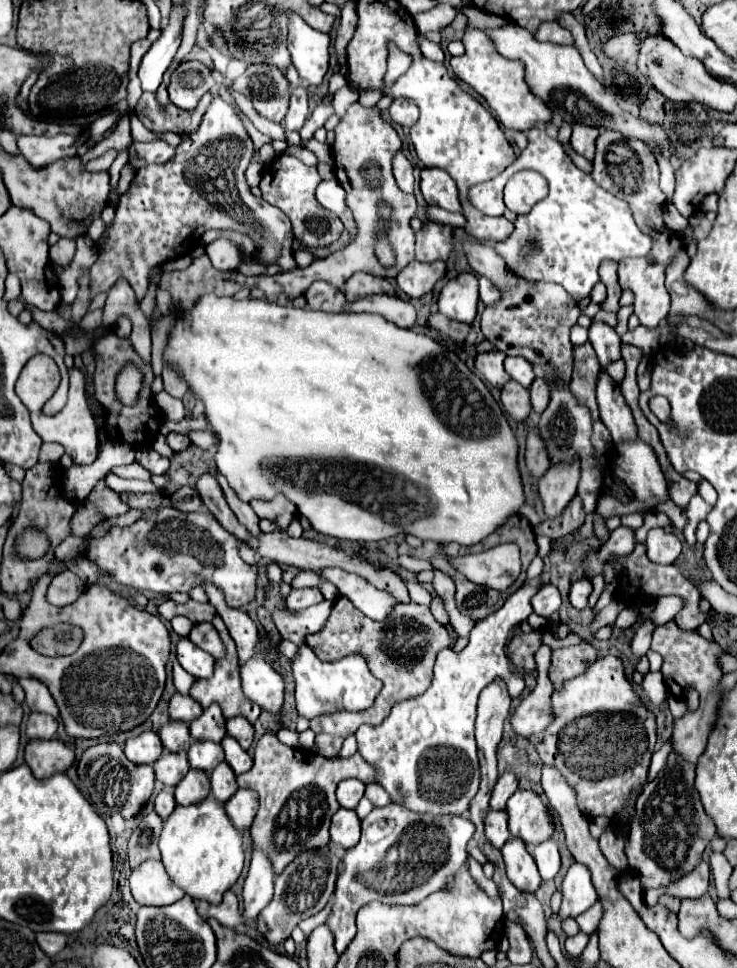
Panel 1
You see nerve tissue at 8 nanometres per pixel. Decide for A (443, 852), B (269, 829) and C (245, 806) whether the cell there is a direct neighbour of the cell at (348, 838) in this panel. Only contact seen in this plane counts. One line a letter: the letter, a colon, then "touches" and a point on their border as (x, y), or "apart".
A: touches (359, 837)
B: touches (330, 823)
C: apart

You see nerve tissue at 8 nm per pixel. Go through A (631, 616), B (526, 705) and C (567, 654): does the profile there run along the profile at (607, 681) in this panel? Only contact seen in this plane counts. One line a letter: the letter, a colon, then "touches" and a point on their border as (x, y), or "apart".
A: apart
B: touches (551, 720)
C: touches (578, 674)

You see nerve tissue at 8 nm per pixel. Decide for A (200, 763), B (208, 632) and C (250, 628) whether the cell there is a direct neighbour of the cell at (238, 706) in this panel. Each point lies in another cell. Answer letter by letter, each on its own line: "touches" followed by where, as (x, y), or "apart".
A: apart
B: touches (220, 640)
C: touches (231, 637)

